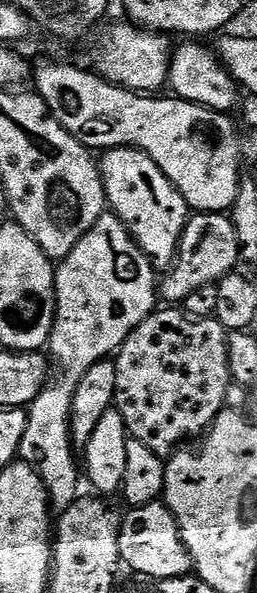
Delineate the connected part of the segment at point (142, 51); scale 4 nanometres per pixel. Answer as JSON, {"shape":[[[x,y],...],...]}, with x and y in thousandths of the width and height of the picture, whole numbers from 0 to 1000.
{"shape":[[[498,34],[455,37],[444,44],[412,42],[389,52],[393,66],[362,78],[346,98],[358,116],[420,138],[482,145],[490,152],[537,155],[611,155],[646,143],[658,128],[658,101],[665,96],[661,59],[642,54],[556,51]]]}

